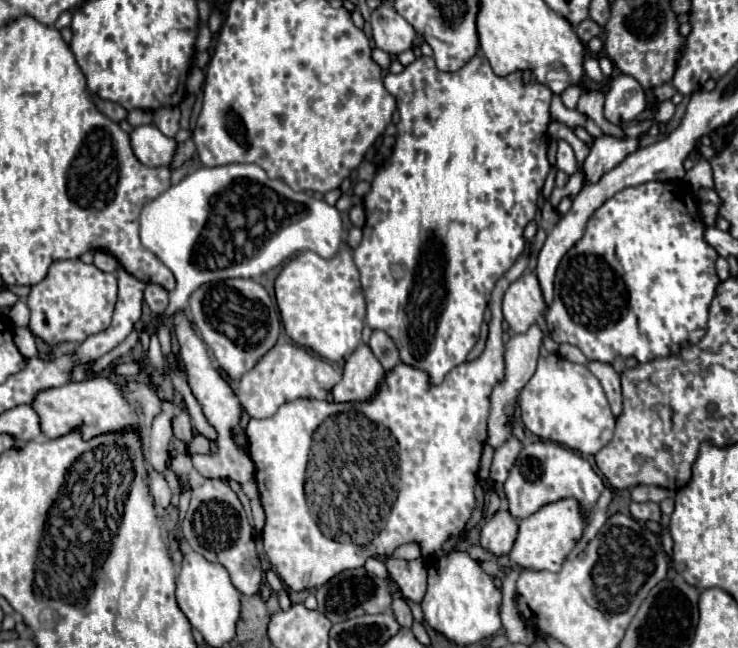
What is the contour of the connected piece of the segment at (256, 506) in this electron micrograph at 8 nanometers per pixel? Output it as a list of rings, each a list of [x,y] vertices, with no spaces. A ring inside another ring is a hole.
[[[253,499],[250,502],[254,526],[261,531],[265,524],[265,513],[259,499]]]

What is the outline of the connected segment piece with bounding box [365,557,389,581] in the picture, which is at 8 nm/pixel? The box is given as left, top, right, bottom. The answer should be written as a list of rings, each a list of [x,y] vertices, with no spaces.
[[[371,557],[367,563],[365,563],[365,569],[369,571],[369,573],[373,573],[373,575],[377,575],[377,577],[381,577],[381,579],[389,579],[389,571],[387,571],[387,567],[385,567],[385,563],[383,561],[379,561],[379,559],[375,559],[375,557]]]

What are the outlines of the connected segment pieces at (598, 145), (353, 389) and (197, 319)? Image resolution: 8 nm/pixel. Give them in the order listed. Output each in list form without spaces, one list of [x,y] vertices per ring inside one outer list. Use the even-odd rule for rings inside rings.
[[[651,121],[643,123],[627,123],[625,125],[625,139],[615,139],[615,137],[601,137],[595,139],[589,157],[583,163],[583,175],[585,175],[585,185],[597,183],[603,173],[611,171],[617,167],[629,153],[633,153],[639,147],[639,139],[647,133]]]
[[[361,343],[345,361],[343,379],[333,387],[335,401],[367,401],[379,387],[385,371],[371,347]]]
[[[225,279],[201,285],[189,297],[189,307],[197,331],[213,351],[219,367],[233,381],[239,381],[247,371],[251,371],[255,363],[277,343],[281,331],[279,309],[275,309],[263,285],[253,279]]]

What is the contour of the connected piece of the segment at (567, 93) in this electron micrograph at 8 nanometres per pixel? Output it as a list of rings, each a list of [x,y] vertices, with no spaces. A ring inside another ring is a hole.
[[[569,85],[569,87],[561,93],[561,99],[563,99],[563,103],[565,103],[569,109],[575,109],[581,93],[583,93],[583,89],[581,89],[579,85]]]

